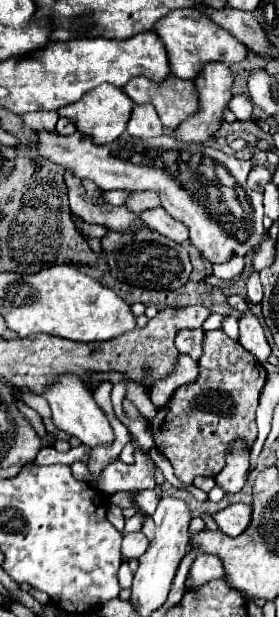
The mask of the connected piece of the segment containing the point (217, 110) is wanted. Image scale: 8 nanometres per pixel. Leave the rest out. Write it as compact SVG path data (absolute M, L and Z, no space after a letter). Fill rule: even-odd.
M210 61L202 65L202 71L198 73L198 77L194 79L196 91L198 91L198 111L194 115L190 115L190 119L184 119L174 131L172 137L182 141L182 143L206 143L208 139L212 139L222 123L224 123L224 111L228 109L228 103L232 99L232 85L234 85L234 75L230 71L230 67L226 63L218 63L218 61Z

